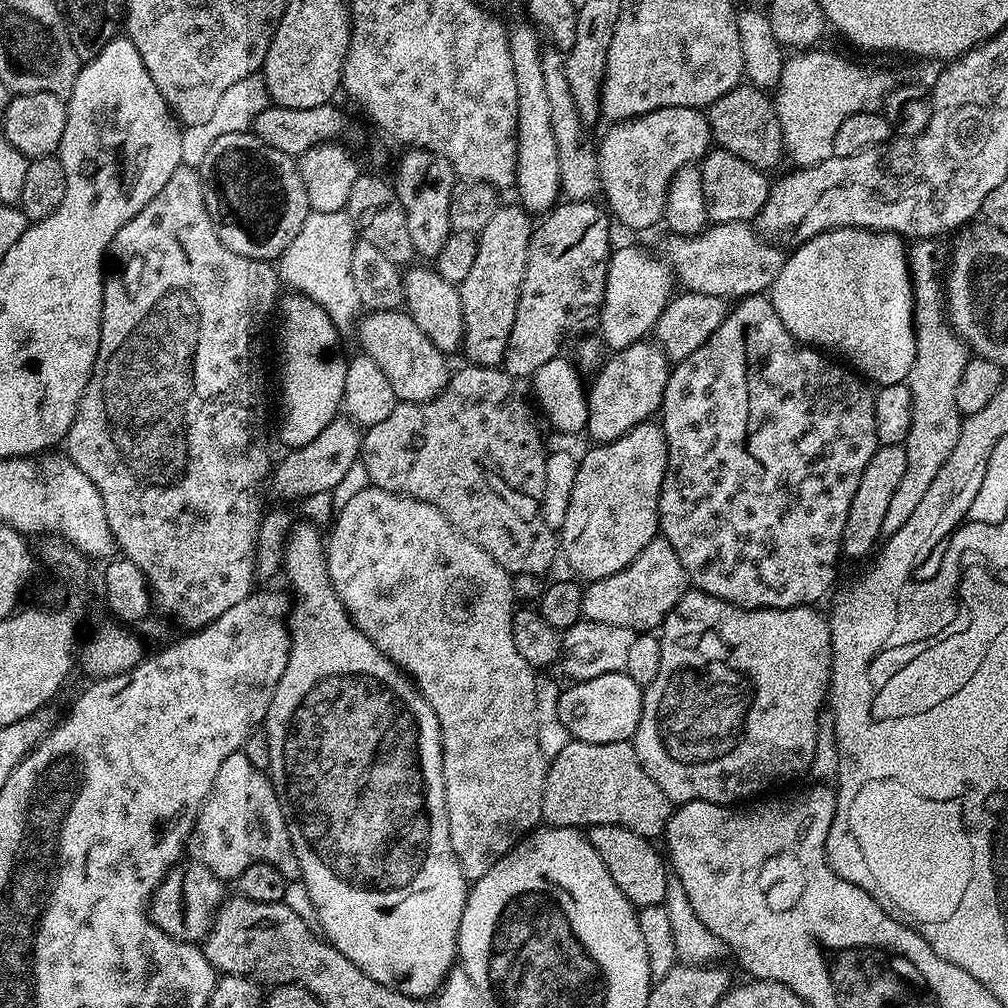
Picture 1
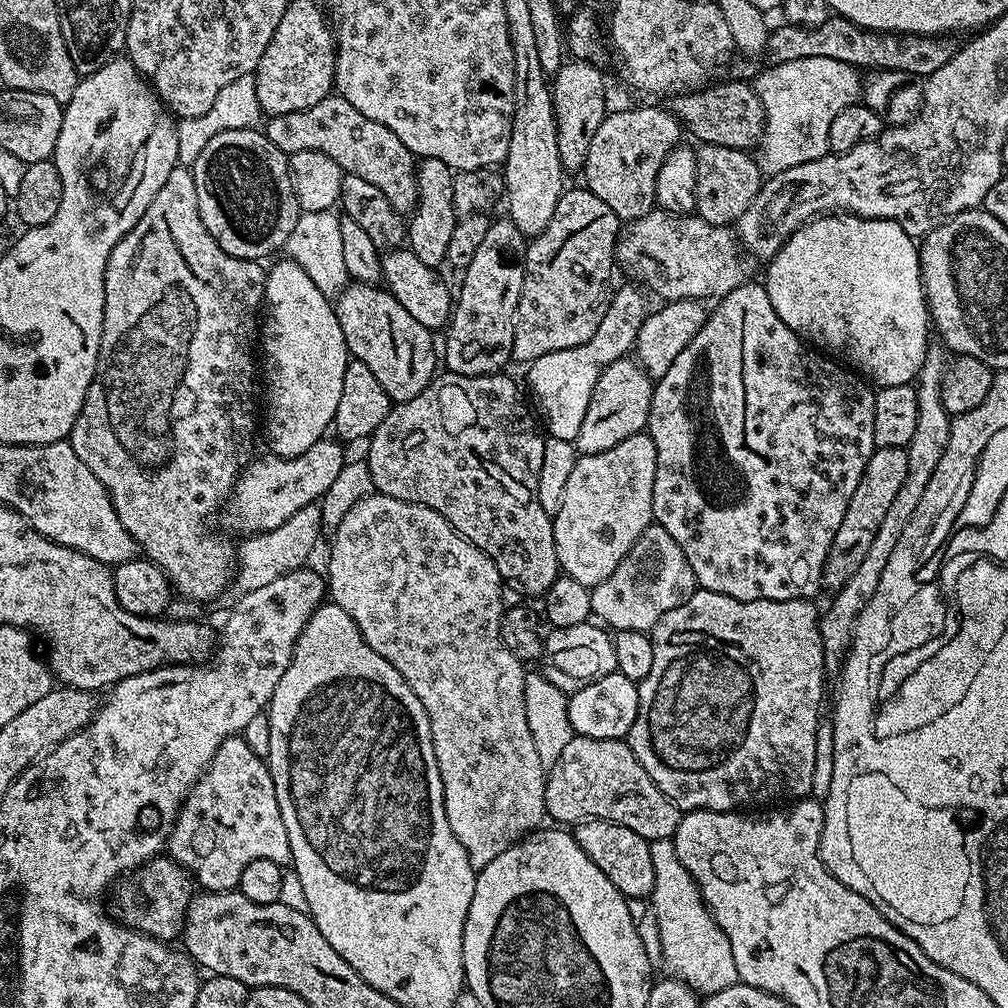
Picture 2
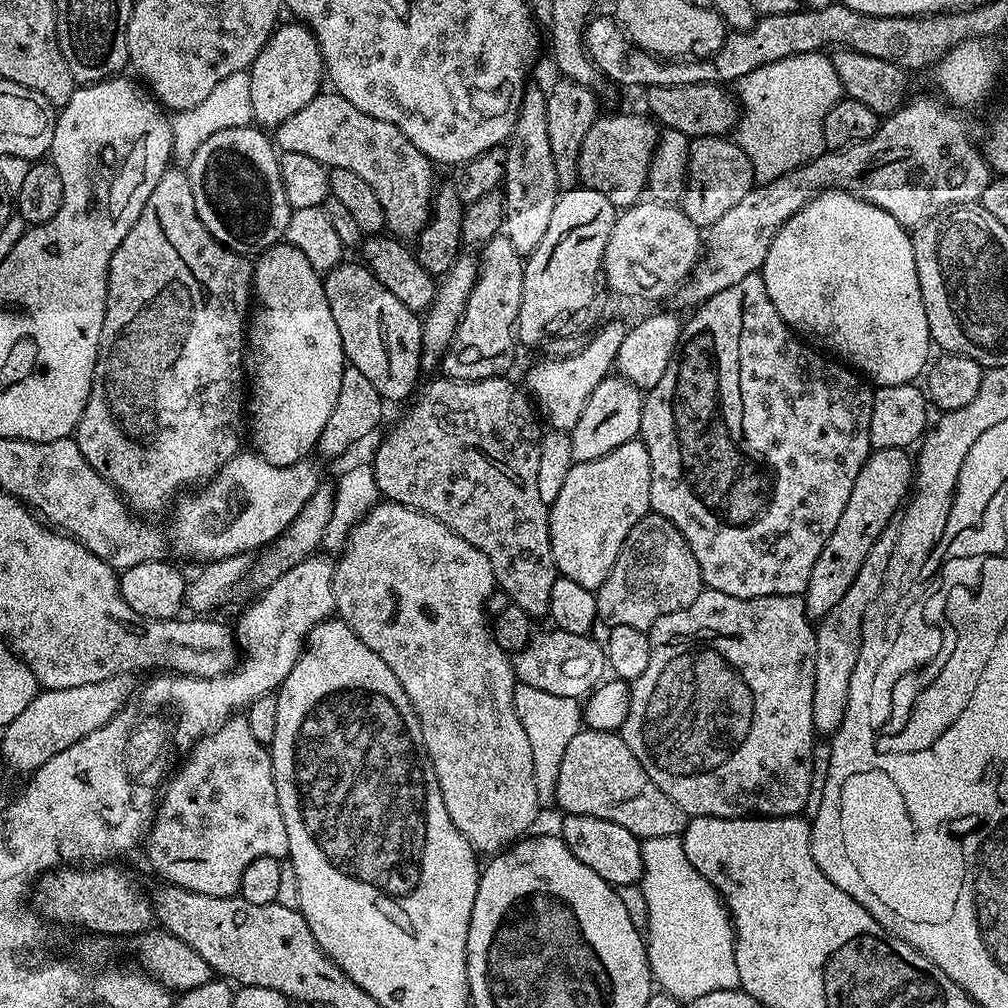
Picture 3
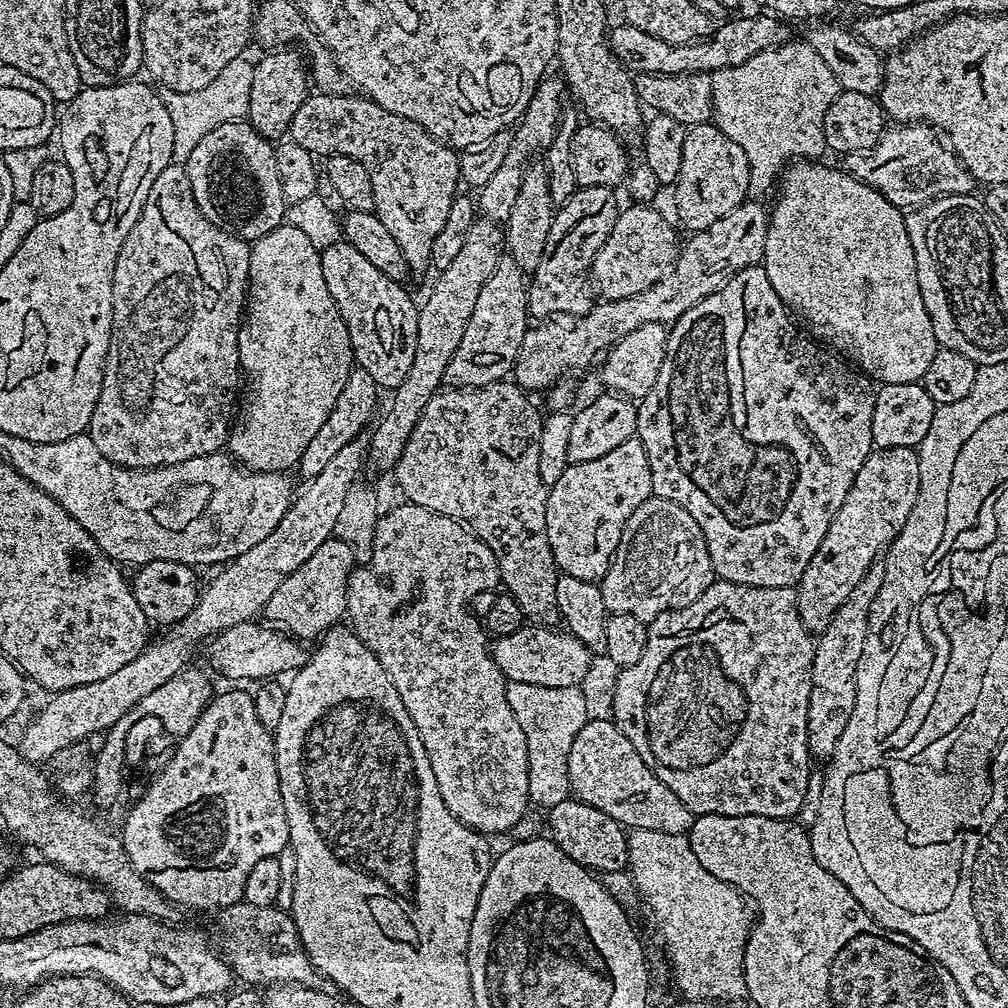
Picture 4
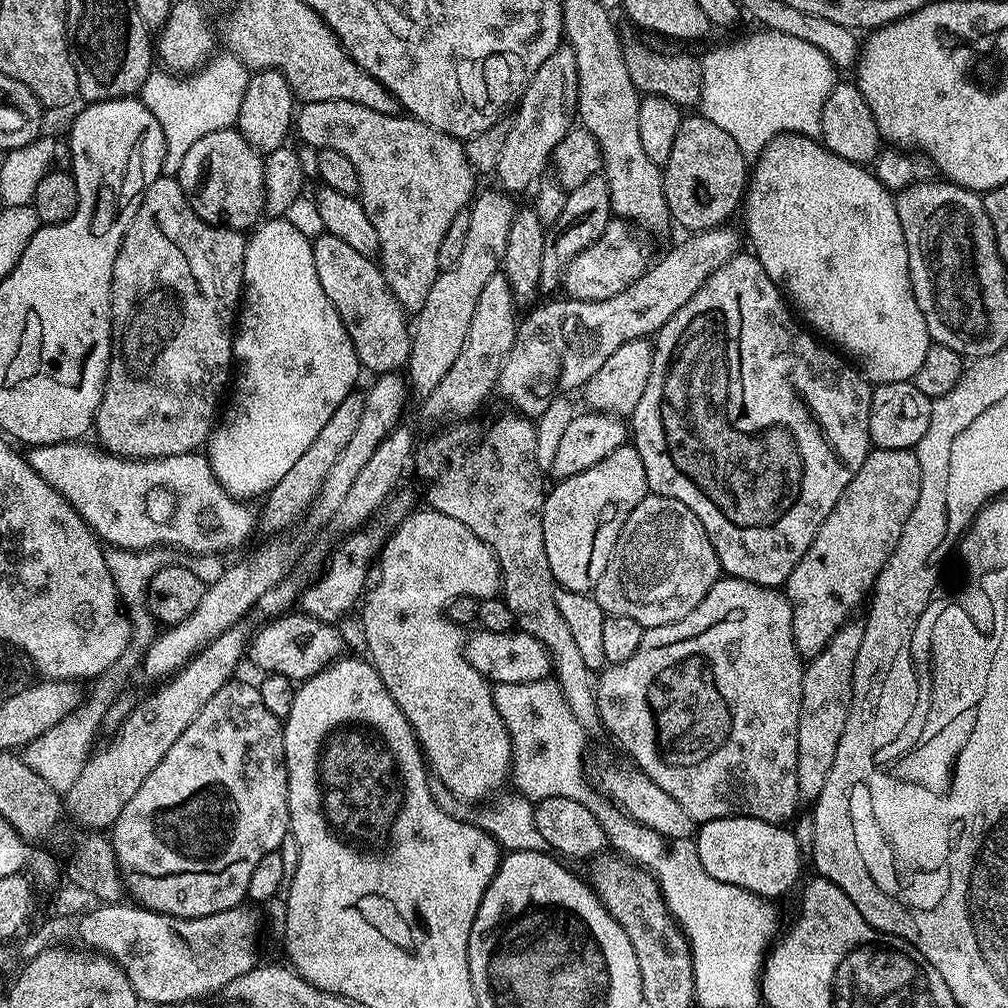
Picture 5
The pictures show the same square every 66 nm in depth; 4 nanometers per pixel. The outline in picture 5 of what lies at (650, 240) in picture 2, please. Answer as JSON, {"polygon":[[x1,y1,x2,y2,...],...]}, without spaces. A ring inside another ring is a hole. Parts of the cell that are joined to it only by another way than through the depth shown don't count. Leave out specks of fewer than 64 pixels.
{"polygon":[[613,218,609,220,606,230,600,235,600,240,573,258,568,264,568,270,562,281,563,287,565,289,568,287,567,295,571,299,601,300,602,298,614,298,614,294,622,294,622,290,626,290,626,286,630,286,641,274,648,271,650,267,648,248,644,245,643,238,632,228,635,227,629,226,623,219]]}

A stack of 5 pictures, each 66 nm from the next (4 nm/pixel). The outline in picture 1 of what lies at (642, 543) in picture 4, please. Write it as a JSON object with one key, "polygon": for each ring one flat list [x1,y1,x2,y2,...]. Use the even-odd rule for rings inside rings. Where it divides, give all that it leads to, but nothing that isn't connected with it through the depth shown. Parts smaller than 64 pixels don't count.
{"polygon":[[657,538,649,542,646,550,642,550,642,554,638,554,638,558,634,558,634,562,630,562,630,566,618,570,618,574,610,574,601,580,593,580,587,587,583,589,583,619,602,622,606,626,631,628,637,634,648,634,659,629,660,625,664,623,670,610,674,610,674,606,685,592,689,591,690,581,682,562,678,562,678,554,674,554,674,546,670,546,668,540]]}

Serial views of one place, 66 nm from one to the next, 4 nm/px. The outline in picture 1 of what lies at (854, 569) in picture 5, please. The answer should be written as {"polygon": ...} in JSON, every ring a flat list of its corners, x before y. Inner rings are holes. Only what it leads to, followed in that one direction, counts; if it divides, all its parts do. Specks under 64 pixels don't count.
{"polygon":[[880,444,870,462,866,462,866,470,862,470,862,482,858,482,854,502,850,502,850,514,846,514,846,530,842,530,840,550,847,559,849,556,852,560,860,560,877,547,887,506,894,490,898,490,898,482,902,482,902,474,906,474,906,450,903,444]]}

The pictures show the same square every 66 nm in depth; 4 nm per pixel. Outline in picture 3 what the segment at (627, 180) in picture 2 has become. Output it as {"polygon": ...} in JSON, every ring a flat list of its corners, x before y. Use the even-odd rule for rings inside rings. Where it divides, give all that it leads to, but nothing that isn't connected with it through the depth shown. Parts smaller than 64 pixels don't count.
{"polygon":[[624,112,617,116,597,115,586,138,582,138,578,154,579,183,606,194,617,206,640,203,648,187,648,167,656,149,658,128,647,115,644,116,627,116]]}

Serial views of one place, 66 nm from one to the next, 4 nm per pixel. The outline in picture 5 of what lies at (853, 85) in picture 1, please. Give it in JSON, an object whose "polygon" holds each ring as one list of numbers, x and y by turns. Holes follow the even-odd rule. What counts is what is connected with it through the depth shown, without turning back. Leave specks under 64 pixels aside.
{"polygon":[[759,31,749,40,708,52,700,60,702,94,699,111,707,120,714,122,714,126,722,126,722,130,726,130,726,134,738,142,738,150,742,150,745,158,759,157,772,140,785,134,819,137,822,106,826,106,830,90,838,83,837,69,830,58,818,50,818,46,810,46,810,42,802,42,802,38,794,38,790,34]]}

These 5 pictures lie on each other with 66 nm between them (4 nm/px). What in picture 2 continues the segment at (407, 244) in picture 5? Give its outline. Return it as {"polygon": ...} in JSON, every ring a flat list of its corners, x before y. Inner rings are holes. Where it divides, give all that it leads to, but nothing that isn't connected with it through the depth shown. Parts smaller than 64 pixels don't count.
{"polygon":[[338,94,322,98,318,106,301,112,267,117,262,131,283,152,321,152,334,158,347,175,366,178,366,182,378,186,378,190,390,198,390,206,394,206,396,212,408,214,416,207,417,157,394,130,366,118,366,114,358,114,358,110]]}

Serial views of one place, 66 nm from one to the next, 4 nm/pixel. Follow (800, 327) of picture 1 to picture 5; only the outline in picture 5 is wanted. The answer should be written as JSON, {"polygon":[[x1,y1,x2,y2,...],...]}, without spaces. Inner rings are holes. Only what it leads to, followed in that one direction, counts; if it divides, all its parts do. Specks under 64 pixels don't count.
{"polygon":[[808,136,777,137,756,163,743,212,748,219,751,251,762,262,762,270,770,274,781,293,792,295,791,303,800,307,801,314,825,341,833,340,828,342,841,353,864,363,863,375,873,385,911,381,926,359,930,337,908,277,908,247,898,222,896,196,884,187,875,171,838,158,819,139]]}

